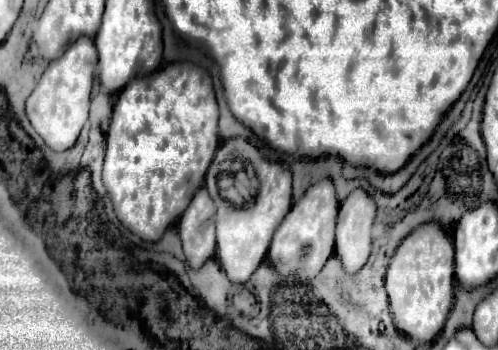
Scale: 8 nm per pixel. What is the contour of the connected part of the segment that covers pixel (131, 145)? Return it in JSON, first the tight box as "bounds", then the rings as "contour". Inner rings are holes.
{"bounds":[103,64,219,242],"contour":[[[165,64],[159,72],[133,78],[119,94],[107,132],[107,154],[103,164],[103,184],[113,202],[115,216],[121,224],[145,242],[161,240],[163,232],[173,226],[189,206],[195,192],[203,186],[205,172],[219,148],[217,134],[217,100],[211,76],[191,64]]]}

